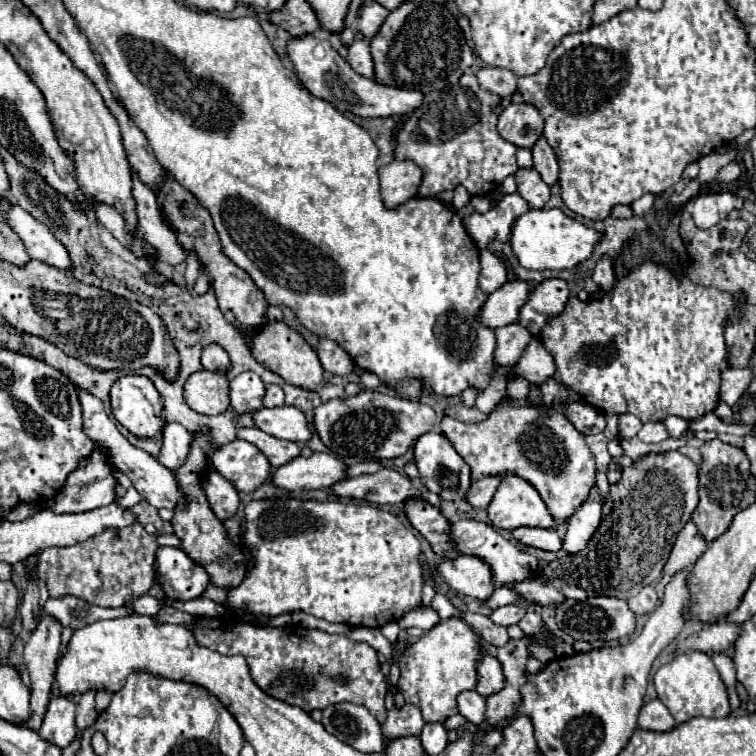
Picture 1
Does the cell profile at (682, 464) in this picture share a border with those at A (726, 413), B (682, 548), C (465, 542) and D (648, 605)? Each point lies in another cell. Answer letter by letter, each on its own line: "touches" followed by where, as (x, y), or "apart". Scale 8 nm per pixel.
A: apart
B: touches (671, 548)
C: touches (524, 578)
D: touches (639, 590)

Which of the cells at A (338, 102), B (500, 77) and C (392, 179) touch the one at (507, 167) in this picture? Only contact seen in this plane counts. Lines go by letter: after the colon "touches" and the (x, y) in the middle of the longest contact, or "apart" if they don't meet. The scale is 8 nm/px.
A: touches (416, 108)
B: touches (482, 87)
C: touches (414, 164)

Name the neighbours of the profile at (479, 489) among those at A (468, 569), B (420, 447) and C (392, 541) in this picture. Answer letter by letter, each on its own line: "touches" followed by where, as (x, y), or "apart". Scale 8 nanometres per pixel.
A: apart
B: touches (465, 491)
C: apart

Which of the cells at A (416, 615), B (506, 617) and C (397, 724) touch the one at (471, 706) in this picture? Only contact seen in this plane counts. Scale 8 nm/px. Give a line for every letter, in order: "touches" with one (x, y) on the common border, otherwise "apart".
A: apart
B: apart
C: apart

